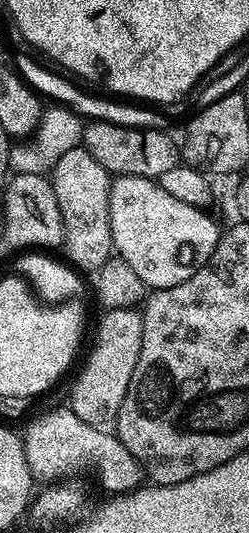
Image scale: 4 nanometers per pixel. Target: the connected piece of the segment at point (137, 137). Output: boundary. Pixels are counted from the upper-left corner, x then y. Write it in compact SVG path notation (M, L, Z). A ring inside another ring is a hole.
M92 121L83 128L82 146L89 151L106 169L108 174L115 177L129 175L130 177L146 177L147 179L159 180L162 173L169 169L181 166L182 151L171 139L167 130L155 131L154 128L127 127L106 122Z

